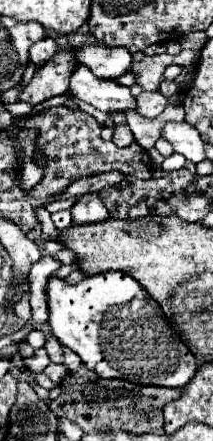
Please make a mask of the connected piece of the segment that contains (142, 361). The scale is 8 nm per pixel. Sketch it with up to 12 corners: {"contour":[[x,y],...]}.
{"contour":[[125,273],[49,279],[49,325],[103,379],[185,387],[197,361]]}

